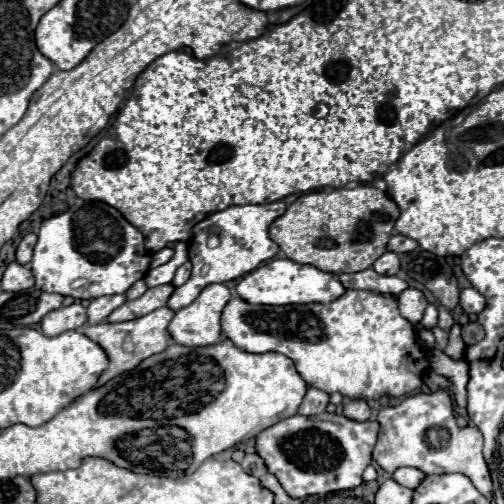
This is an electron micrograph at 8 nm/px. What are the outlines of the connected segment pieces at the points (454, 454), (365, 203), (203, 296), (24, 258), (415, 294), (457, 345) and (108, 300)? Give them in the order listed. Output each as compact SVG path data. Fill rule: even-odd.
M434 390L428 394L416 392L412 396L402 398L394 406L382 408L378 412L380 434L372 458L390 474L402 466L414 466L424 474L466 474L472 480L472 484L490 500L492 482L488 466L482 456L482 434L474 426L458 428L452 412L454 408L448 390Z
M356 184L302 194L270 224L268 234L280 246L280 252L298 264L312 264L332 274L360 272L386 252L398 216L400 210L386 192L370 184Z
M224 284L206 286L192 304L174 312L168 324L172 342L182 346L210 346L220 342L220 314L230 298L232 294Z
M26 234L18 248L16 248L16 260L20 264L28 264L32 260L32 252L34 252L34 246L36 246L36 234Z
M406 288L404 292L398 294L398 308L400 308L400 314L410 320L412 324L418 324L422 320L422 314L424 314L424 308L428 306L428 300L424 296L424 292L416 290L416 288Z
M454 324L449 332L448 346L444 348L444 352L454 358L454 360L460 360L464 356L464 341L461 336L461 325Z
M124 294L100 296L100 298L90 300L90 306L88 306L88 324L100 324L100 322L104 322L110 316L110 312L114 312L124 302L126 302Z

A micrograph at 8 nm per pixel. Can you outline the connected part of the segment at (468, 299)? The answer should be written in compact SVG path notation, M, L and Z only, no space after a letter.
M464 288L460 292L460 306L466 314L480 314L486 306L486 300L476 288Z

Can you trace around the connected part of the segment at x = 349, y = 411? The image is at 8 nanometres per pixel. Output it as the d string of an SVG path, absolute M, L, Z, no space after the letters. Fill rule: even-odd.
M346 400L342 406L342 414L346 418L364 422L370 418L370 406L366 404L366 400Z

